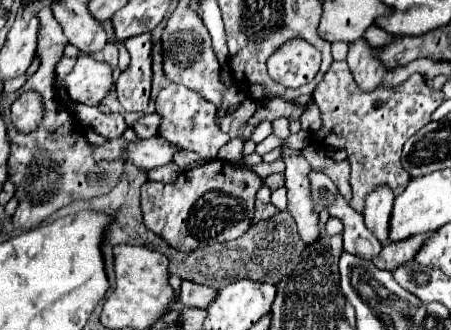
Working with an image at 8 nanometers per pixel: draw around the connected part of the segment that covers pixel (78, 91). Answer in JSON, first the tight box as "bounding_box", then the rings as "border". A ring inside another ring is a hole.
{"bounding_box":[65,55,115,105],"border":[[[79,55],[73,71],[65,79],[65,89],[71,99],[85,105],[101,103],[113,85],[115,79],[111,65],[89,55]]]}

